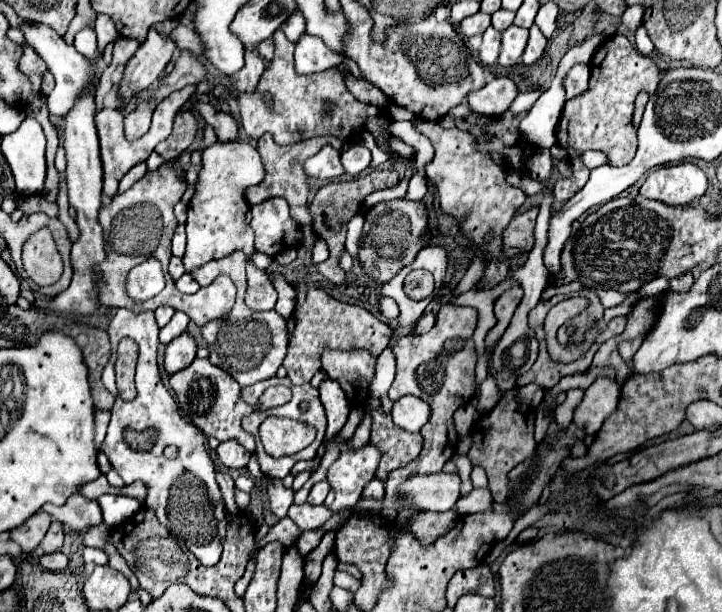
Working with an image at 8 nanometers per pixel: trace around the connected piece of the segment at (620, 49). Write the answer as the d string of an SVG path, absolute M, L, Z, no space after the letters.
M625 35L609 37L593 55L593 59L589 61L589 67L591 67L589 89L581 93L579 97L573 97L565 103L563 117L557 129L557 143L569 149L571 165L573 165L573 177L559 179L555 183L553 193L555 193L555 199L559 201L571 199L587 183L585 165L577 161L579 153L587 149L603 151L609 155L611 165L627 165L635 157L637 131L631 125L633 103L641 91L647 91L649 95L653 95L659 85L659 67L655 65L655 61L647 55L641 55Z

